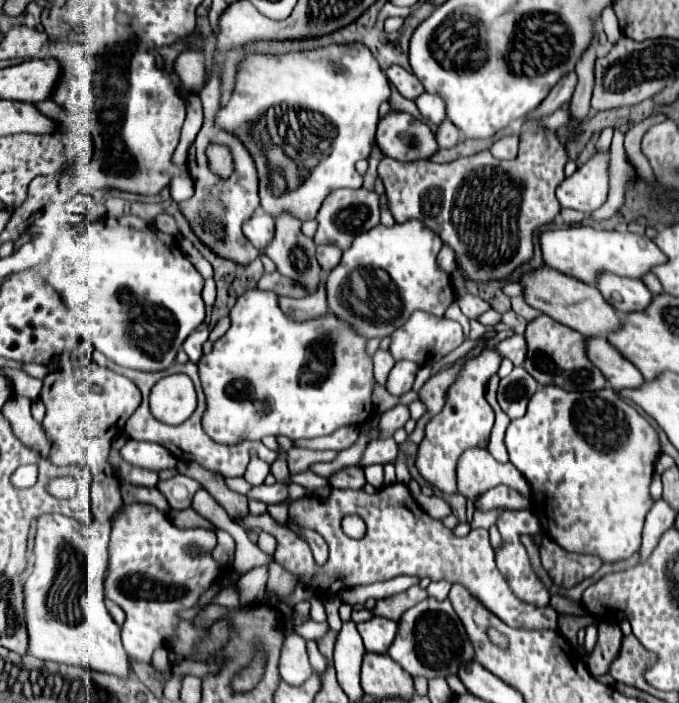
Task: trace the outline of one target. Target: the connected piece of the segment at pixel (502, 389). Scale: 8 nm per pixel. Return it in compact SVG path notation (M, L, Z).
M515 367L511 375L499 381L497 401L509 419L517 419L525 415L527 401L535 391L537 381L523 367Z

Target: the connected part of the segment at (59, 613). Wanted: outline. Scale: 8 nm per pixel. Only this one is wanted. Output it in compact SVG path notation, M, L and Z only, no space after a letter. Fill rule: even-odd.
M93 481L91 485L91 513L93 513L93 521L89 525L67 517L67 515L59 515L59 513L47 513L41 515L37 519L37 537L35 537L35 567L33 573L25 579L23 587L25 587L25 609L27 609L27 629L29 629L29 653L37 659L43 661L55 661L55 663L65 663L65 665L75 665L75 667L83 667L83 669L91 669L91 671L99 671L99 673L109 673L115 677L129 677L131 673L131 663L129 657L121 645L121 627L113 621L113 617L107 613L105 603L103 603L103 577L101 577L101 481Z

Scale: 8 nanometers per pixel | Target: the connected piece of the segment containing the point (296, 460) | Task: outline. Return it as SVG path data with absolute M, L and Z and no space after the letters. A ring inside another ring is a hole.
M289 449L287 453L287 463L289 463L289 471L291 473L301 473L305 471L311 463L319 463L319 461L333 461L337 457L335 451L307 451L307 449Z

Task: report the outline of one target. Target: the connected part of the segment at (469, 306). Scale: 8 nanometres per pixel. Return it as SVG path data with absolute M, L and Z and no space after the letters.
M465 295L465 297L459 301L459 307L461 307L461 311L465 313L465 317L469 317L469 319L479 319L479 315L483 315L485 311L491 309L487 301L483 301L483 299L475 297L475 295Z

